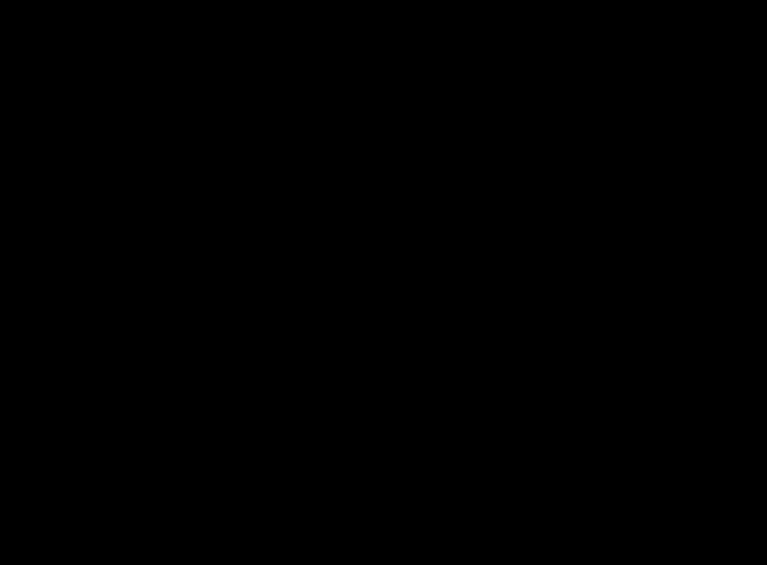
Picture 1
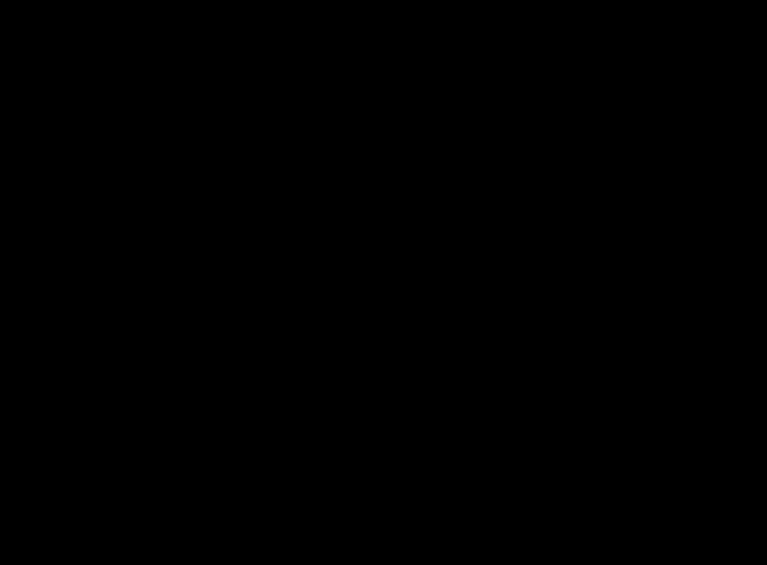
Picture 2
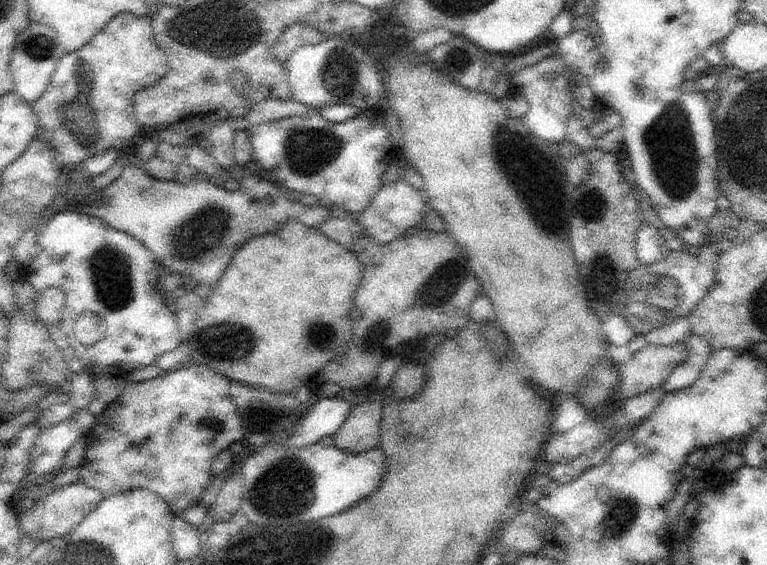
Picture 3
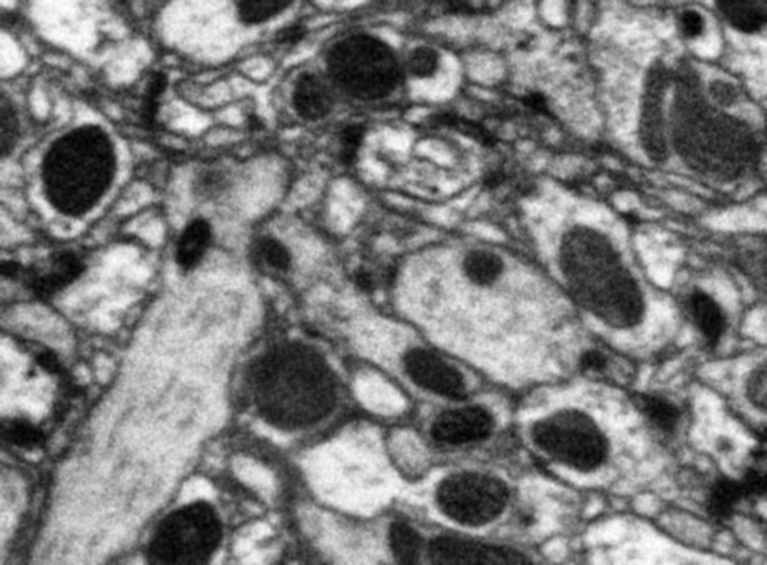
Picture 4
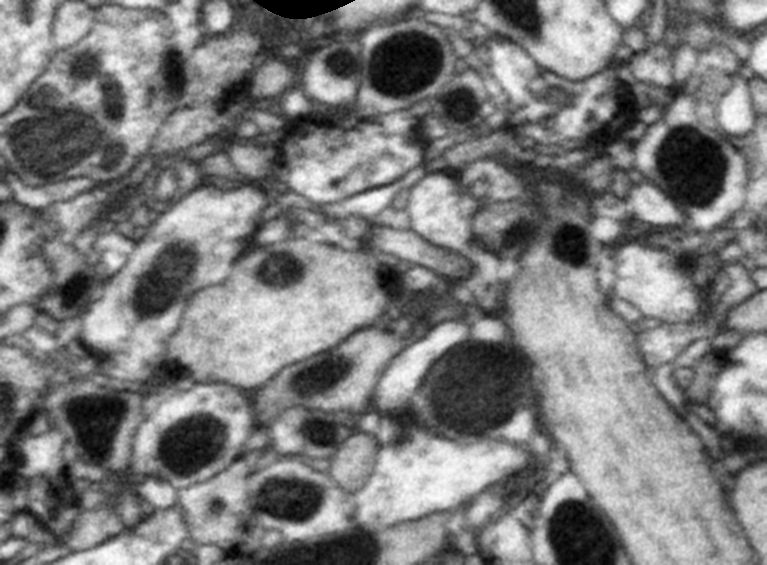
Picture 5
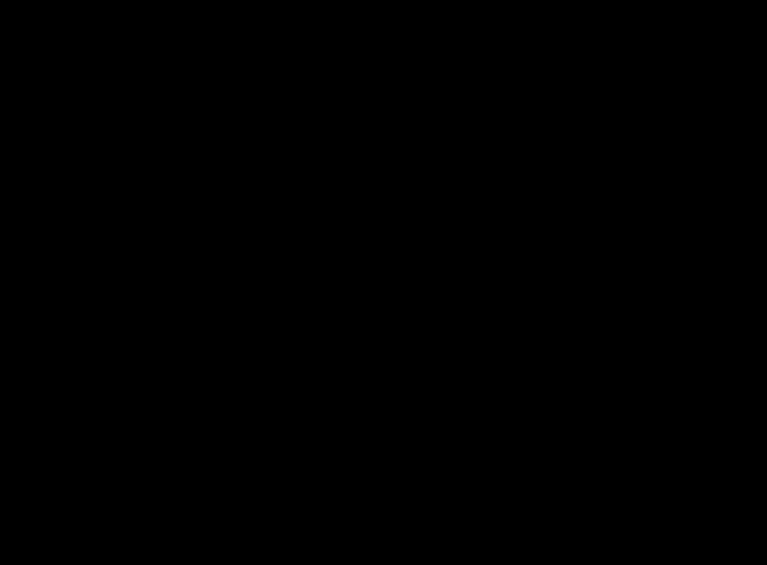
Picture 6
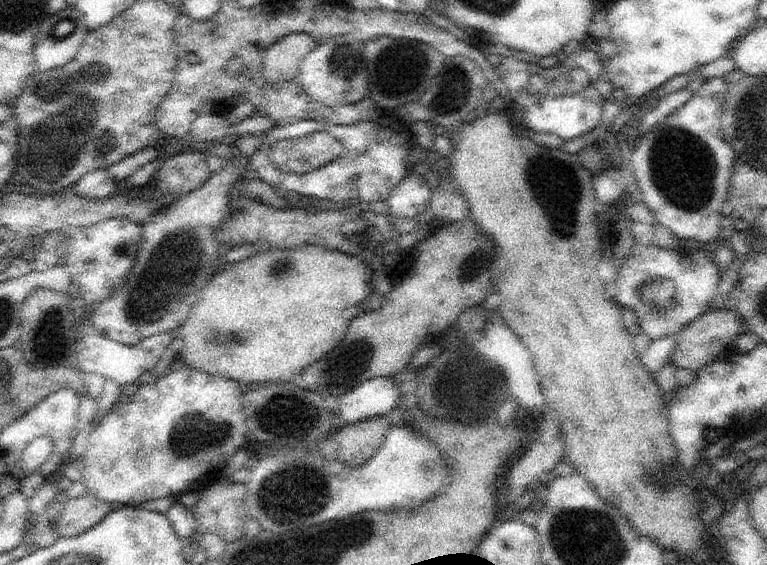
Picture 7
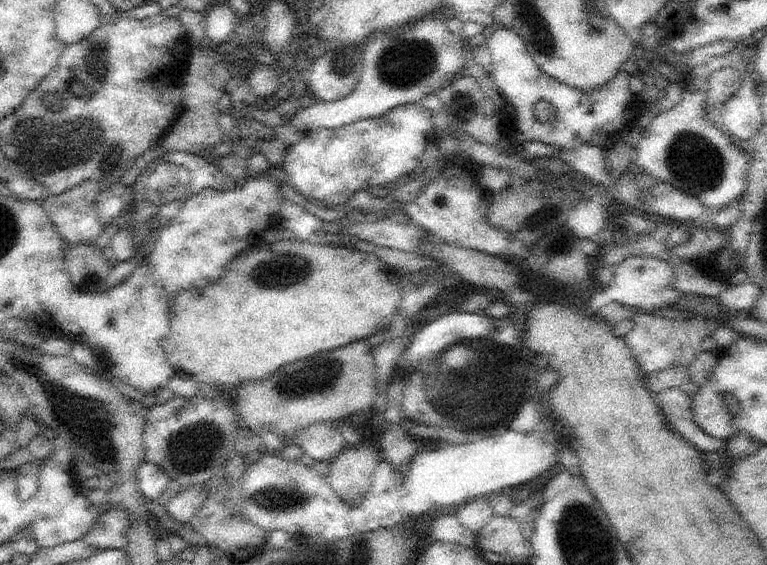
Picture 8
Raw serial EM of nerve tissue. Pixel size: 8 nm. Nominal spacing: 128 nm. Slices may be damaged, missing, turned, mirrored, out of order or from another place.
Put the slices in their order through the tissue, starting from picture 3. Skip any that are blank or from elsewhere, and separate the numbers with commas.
3, 7, 4, 5, 8

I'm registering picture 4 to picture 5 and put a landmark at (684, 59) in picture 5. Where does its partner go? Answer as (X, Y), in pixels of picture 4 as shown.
(82, 59)

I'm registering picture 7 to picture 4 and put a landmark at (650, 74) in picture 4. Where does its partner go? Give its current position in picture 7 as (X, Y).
(116, 74)

